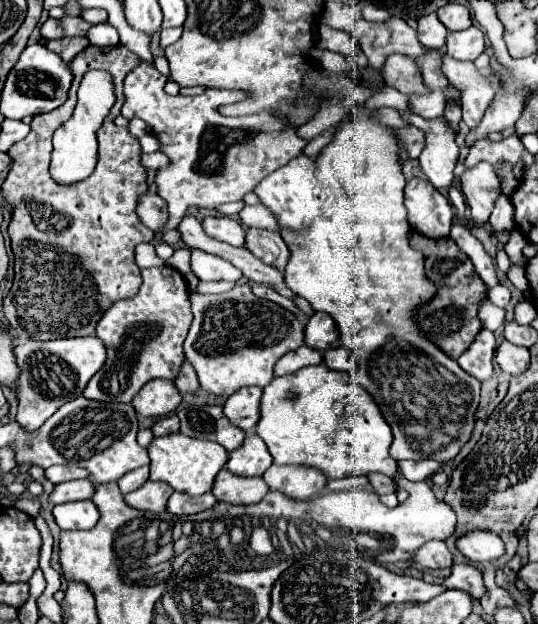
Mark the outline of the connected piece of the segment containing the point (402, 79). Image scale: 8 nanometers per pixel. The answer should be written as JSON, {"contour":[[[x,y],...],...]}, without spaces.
{"contour":[[[393,54],[385,60],[385,66],[381,68],[385,84],[397,88],[399,92],[411,96],[411,94],[425,94],[429,88],[423,84],[421,72],[413,58],[405,58],[403,54]]]}

